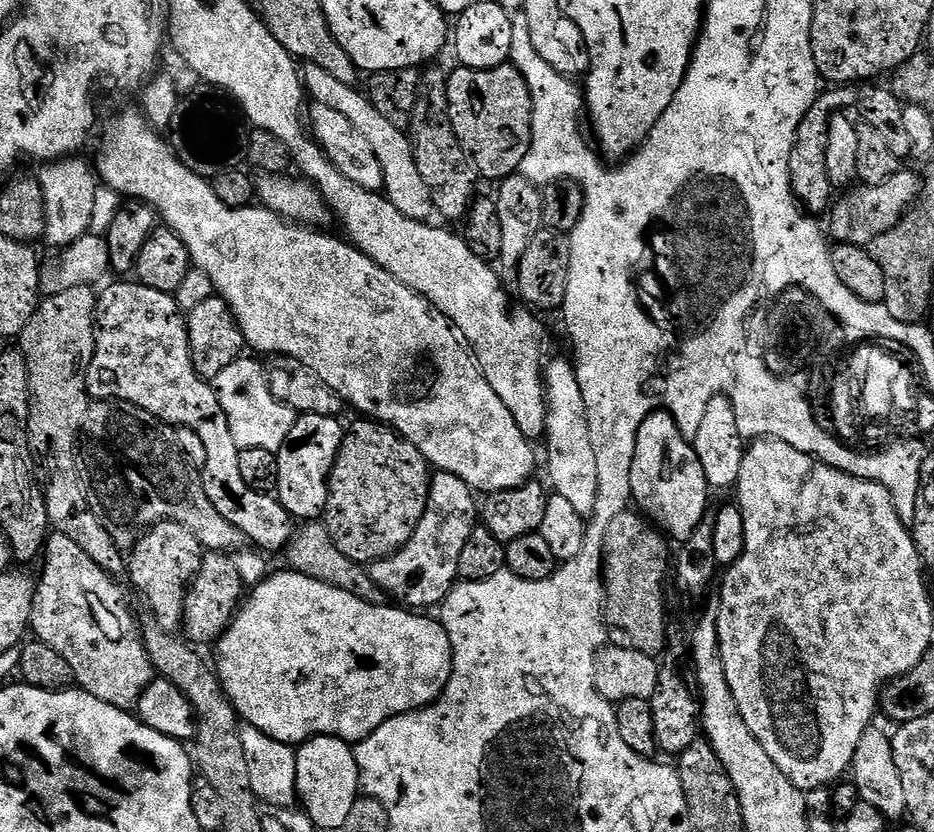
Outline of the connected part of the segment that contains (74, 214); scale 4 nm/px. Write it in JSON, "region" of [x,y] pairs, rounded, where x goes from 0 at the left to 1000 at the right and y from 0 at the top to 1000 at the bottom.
{"region":[[[69,190],[52,198],[54,204],[43,209],[43,226],[46,228],[47,245],[47,281],[46,287],[52,288],[61,300],[69,300],[81,287],[88,286],[96,279],[99,262],[101,257],[101,246],[104,242],[104,228],[106,226],[104,213],[97,204],[97,201],[86,190]]]}

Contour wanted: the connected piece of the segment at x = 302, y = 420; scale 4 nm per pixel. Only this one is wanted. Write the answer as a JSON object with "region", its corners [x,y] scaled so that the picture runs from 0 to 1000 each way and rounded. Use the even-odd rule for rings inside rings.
{"region":[[[340,496],[318,499],[306,531],[296,544],[298,579],[293,595],[312,620],[321,627],[338,627],[346,621],[351,602],[351,576],[368,530],[369,511],[359,505],[359,499]]]}

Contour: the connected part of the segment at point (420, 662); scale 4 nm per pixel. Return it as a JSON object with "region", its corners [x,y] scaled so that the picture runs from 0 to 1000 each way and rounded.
{"region":[[[292,686],[264,713],[263,720],[258,725],[252,743],[248,744],[248,751],[243,755],[233,770],[236,785],[232,786],[231,793],[236,797],[233,811],[237,828],[240,829],[244,840],[255,849],[261,861],[266,859],[264,869],[269,874],[279,875],[289,887],[314,897],[320,897],[336,885],[360,885],[380,897],[396,882],[400,882],[400,877],[405,877],[405,873],[409,873],[418,863],[429,861],[433,856],[446,856],[449,851],[464,846],[475,833],[475,827],[484,809],[484,778],[482,767],[470,744],[463,742],[461,745],[458,742],[461,739],[446,738],[444,734],[434,733],[428,728],[410,731],[410,725],[407,724],[393,726],[379,714],[357,702],[345,700],[340,695],[332,695],[322,688],[303,686]]]}

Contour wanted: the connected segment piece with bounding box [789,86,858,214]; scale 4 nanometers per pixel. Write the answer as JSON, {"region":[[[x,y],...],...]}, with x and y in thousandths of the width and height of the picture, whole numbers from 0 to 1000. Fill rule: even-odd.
{"region":[[[891,103],[885,108],[879,109],[874,121],[863,132],[859,147],[852,157],[852,169],[850,171],[849,183],[846,185],[845,204],[848,214],[848,228],[852,234],[853,242],[866,256],[885,256],[892,244],[893,222],[890,219],[889,209],[885,208],[884,180],[887,148],[896,136],[910,132],[919,125],[919,111],[912,103]],[[888,109],[888,111],[887,111]]]}

